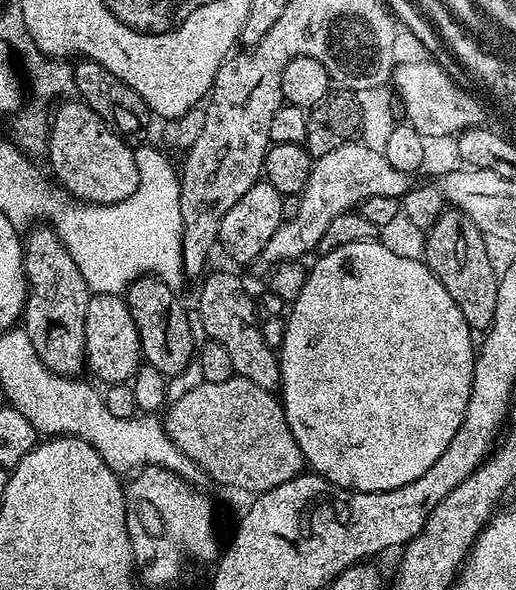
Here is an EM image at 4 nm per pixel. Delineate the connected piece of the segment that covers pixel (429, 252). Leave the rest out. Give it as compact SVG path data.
M446 209L423 239L423 262L427 263L434 277L442 281L446 293L454 297L454 305L458 305L458 309L462 309L462 317L466 317L466 325L473 332L487 332L494 321L494 309L498 306L500 280L497 268L492 268L492 259L488 256L489 244L484 232L476 228L470 217L455 209Z

